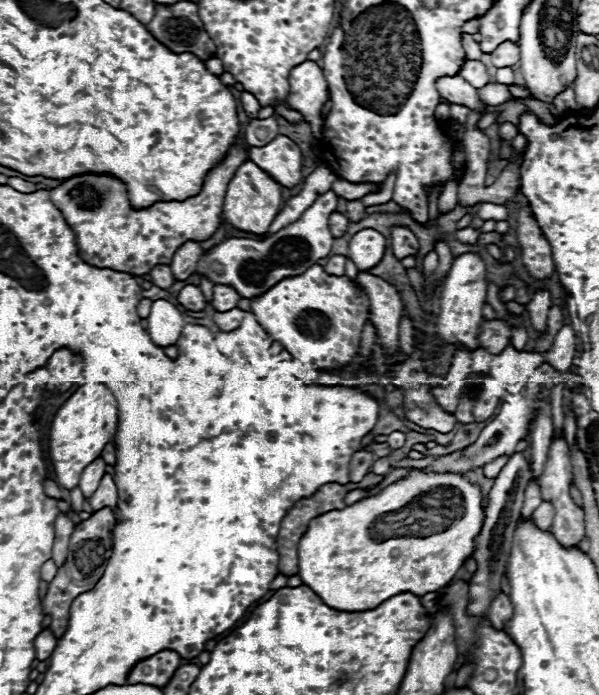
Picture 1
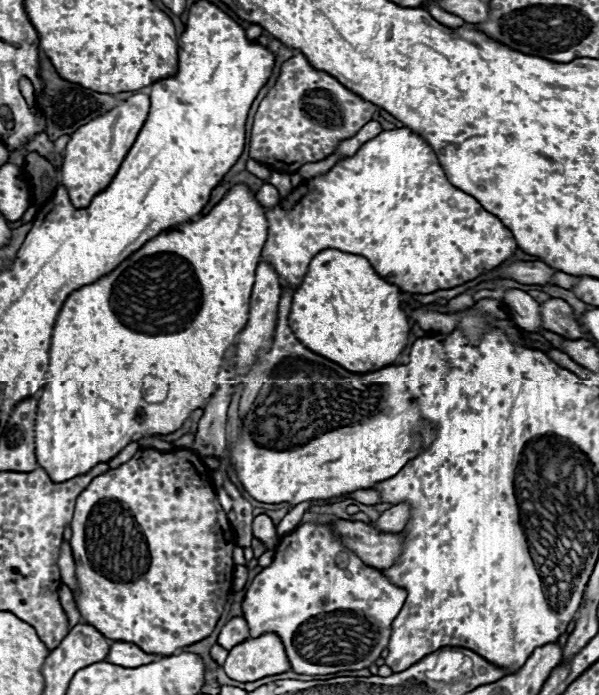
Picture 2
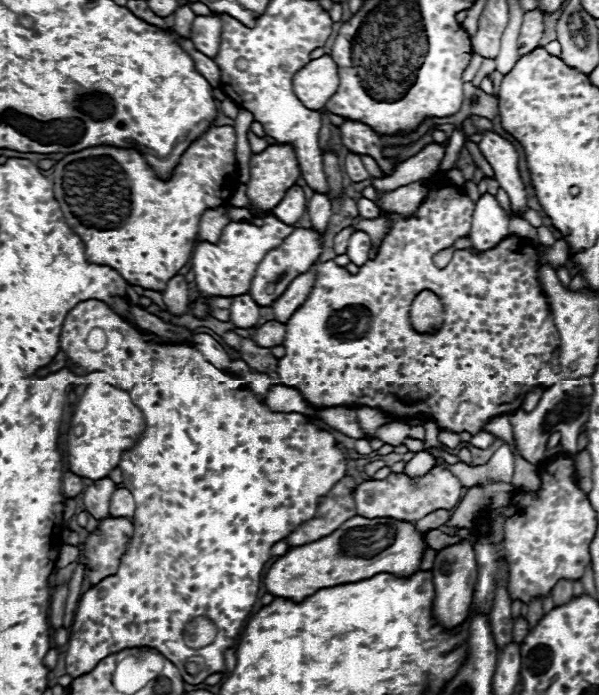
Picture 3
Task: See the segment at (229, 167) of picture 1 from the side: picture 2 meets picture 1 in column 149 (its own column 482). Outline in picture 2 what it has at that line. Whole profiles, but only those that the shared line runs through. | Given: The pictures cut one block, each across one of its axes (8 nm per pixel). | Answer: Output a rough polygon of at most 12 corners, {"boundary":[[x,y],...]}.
{"boundary":[[406,126],[264,208],[290,290],[324,248],[412,294],[518,248]]}

